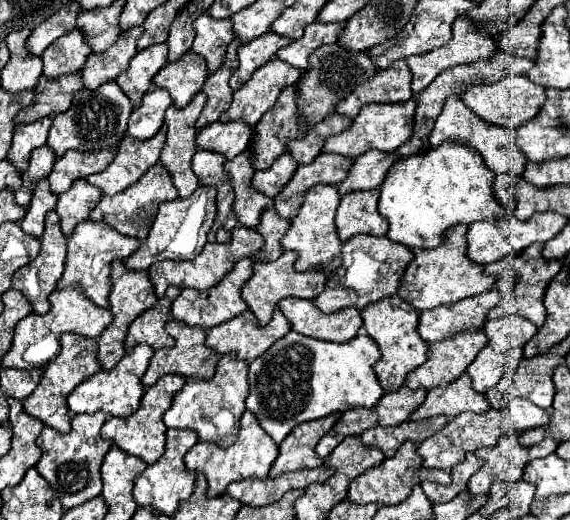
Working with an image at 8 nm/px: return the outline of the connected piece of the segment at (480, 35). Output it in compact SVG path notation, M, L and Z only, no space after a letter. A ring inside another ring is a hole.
M459 17L459 21L455 21L453 25L453 37L447 45L443 45L443 49L435 49L431 53L425 55L415 55L407 59L407 65L413 73L413 83L411 89L413 93L421 93L441 71L455 67L455 65L467 65L467 63L475 63L475 61L487 61L491 59L499 49L499 41L495 37L491 37L491 33L479 29L479 25L475 21L471 21L469 17Z

